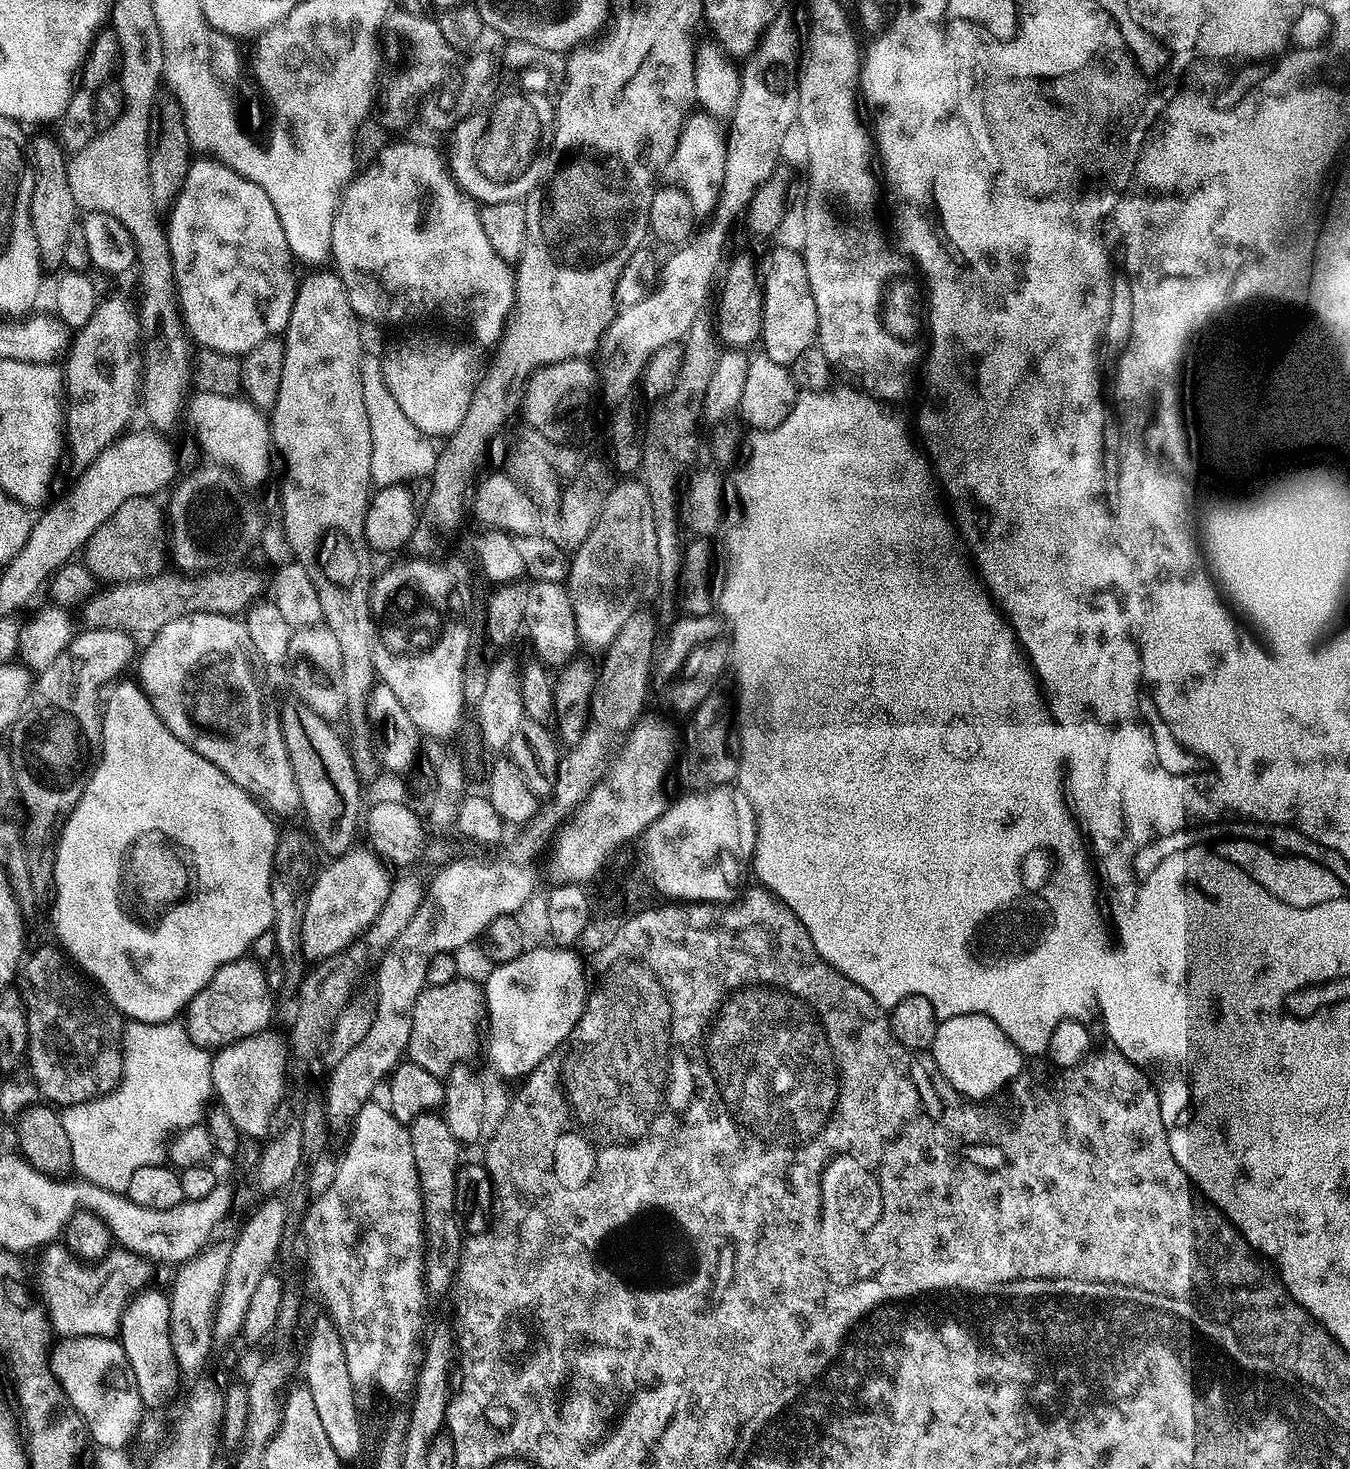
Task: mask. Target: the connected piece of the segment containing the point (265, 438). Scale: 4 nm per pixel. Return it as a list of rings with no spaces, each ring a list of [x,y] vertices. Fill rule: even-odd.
[[[193,391],[186,400],[186,420],[192,423],[200,444],[213,456],[217,465],[232,469],[249,485],[260,484],[272,468],[272,430],[261,409],[239,395],[222,396]],[[252,483],[252,484],[251,484]]]

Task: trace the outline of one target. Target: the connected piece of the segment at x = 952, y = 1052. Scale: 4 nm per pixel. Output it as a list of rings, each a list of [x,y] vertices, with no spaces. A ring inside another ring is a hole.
[[[964,1014],[954,1018],[939,1021],[936,1036],[930,1049],[942,1075],[956,1090],[968,1099],[977,1102],[991,1099],[1003,1091],[1013,1080],[1023,1073],[1023,1064],[1026,1063],[1022,1052],[1007,1038],[1005,1032],[988,1015]]]

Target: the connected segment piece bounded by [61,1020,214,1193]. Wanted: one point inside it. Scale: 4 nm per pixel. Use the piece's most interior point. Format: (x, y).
(167, 1082)

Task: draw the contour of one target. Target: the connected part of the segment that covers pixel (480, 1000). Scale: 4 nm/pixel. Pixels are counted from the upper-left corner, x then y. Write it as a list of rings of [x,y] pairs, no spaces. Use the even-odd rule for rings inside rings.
[[[457,978],[446,986],[425,986],[412,1007],[412,1029],[407,1059],[430,1070],[441,1078],[455,1064],[465,1063],[482,1044],[482,1025],[485,1023],[484,990],[479,983]]]

